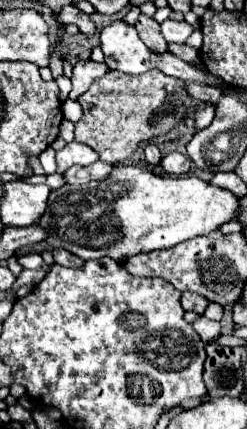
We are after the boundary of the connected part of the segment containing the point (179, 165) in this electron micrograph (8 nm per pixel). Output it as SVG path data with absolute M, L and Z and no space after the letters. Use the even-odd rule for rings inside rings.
M178 151L174 153L168 153L164 159L162 159L162 169L164 173L168 175L174 175L174 177L182 177L182 175L188 175L190 171L190 159Z

